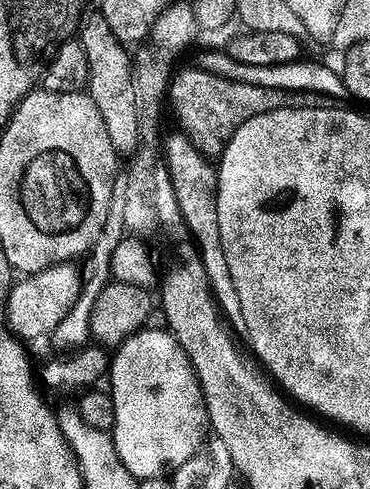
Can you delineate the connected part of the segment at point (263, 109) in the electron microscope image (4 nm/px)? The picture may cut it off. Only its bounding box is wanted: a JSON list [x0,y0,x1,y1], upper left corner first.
[171,67,329,159]

